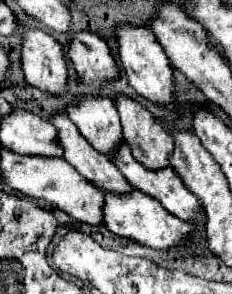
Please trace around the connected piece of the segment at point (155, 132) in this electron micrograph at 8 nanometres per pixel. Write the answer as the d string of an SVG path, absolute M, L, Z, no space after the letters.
M122 93L116 95L116 109L122 121L122 135L132 155L148 169L168 167L168 155L172 151L172 137L156 123L152 113L136 99Z

